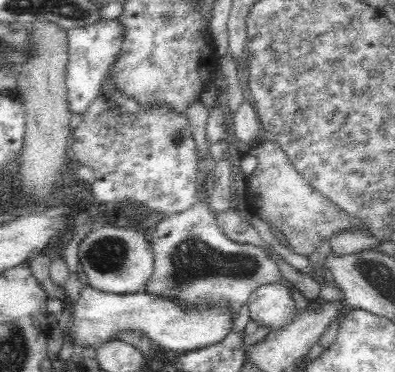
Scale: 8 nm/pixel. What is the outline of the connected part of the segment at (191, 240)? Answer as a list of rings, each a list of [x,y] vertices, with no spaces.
[[[206,182],[200,187],[202,199],[198,200],[190,209],[181,214],[164,216],[158,223],[150,224],[150,239],[153,243],[154,267],[152,277],[147,281],[146,287],[142,291],[160,297],[161,299],[176,300],[181,307],[187,309],[214,309],[222,307],[229,311],[233,317],[233,323],[239,317],[239,312],[244,305],[247,305],[253,291],[264,285],[272,283],[281,275],[278,273],[276,265],[266,256],[264,247],[256,247],[250,244],[240,244],[231,240],[216,224],[216,216],[209,209],[210,195],[213,189],[206,187]]]

